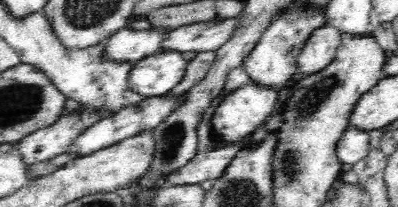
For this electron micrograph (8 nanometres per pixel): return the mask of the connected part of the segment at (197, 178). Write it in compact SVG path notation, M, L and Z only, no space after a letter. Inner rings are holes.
M211 121L201 123L199 125L199 154L185 168L171 175L170 184L197 185L206 179L218 179L238 151L258 143L268 133L268 129L260 125L243 139L226 140L221 139L221 135L217 134Z

